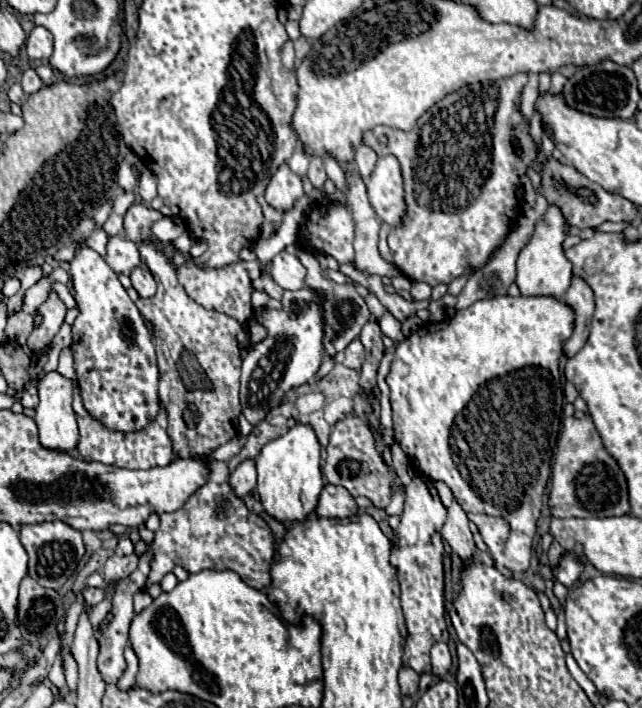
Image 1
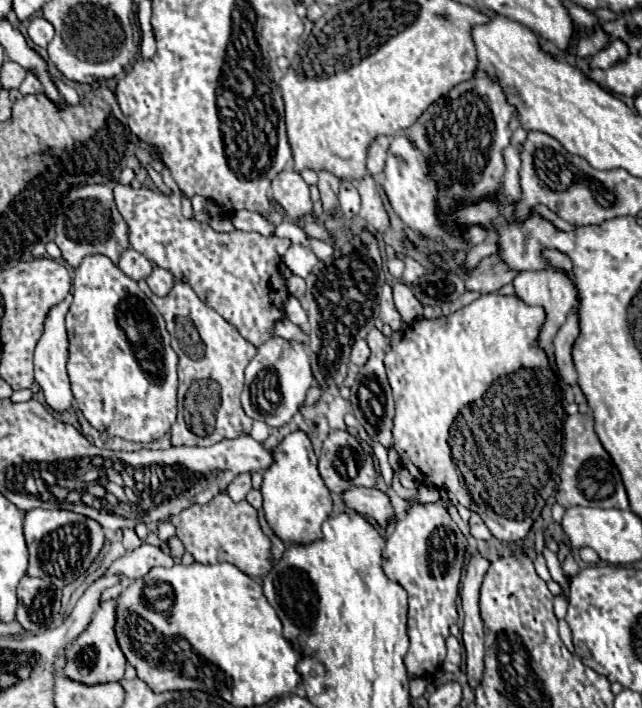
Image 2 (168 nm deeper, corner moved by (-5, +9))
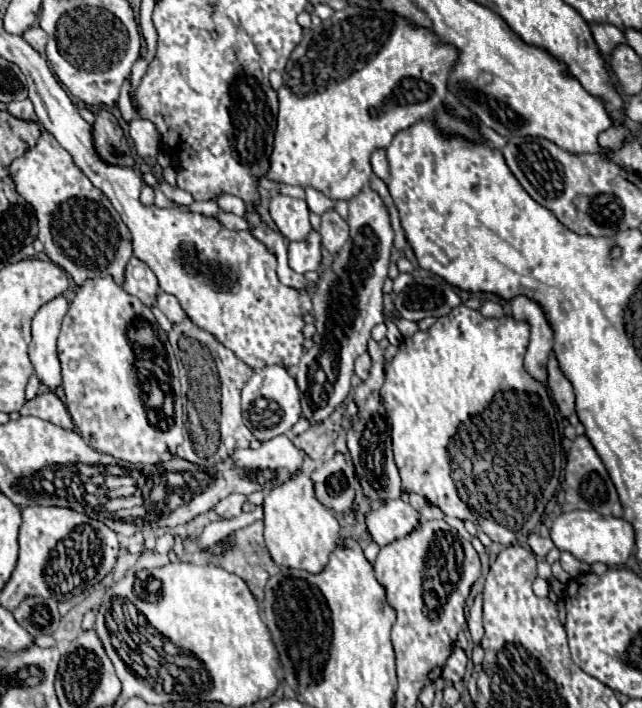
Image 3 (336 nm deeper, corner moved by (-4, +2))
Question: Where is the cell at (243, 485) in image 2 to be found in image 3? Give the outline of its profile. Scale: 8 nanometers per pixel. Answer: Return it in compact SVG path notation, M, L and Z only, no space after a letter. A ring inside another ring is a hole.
M229 494L227 498L223 498L217 506L215 506L215 512L221 516L221 518L235 518L239 516L243 510L243 502L247 500L245 494Z

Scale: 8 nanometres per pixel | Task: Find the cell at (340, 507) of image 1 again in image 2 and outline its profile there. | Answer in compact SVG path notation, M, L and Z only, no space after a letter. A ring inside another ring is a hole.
M352 487L348 491L344 491L342 501L354 509L356 513L376 521L380 527L388 527L388 523L394 519L394 509L390 505L390 497L388 493L376 489L376 487Z

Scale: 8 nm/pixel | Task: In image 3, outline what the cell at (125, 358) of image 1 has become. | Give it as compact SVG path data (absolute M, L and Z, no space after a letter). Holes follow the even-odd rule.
M111 276L91 278L77 290L77 294L69 306L69 312L63 318L63 328L61 328L59 342L57 342L57 352L59 352L59 360L61 360L61 370L63 370L63 390L67 396L69 414L77 426L77 432L91 448L95 448L97 452L103 452L103 454L111 454L111 456L121 458L131 464L137 464L137 462L159 464L159 462L169 460L175 454L175 448L183 442L183 428L185 428L185 416L181 410L181 392L179 392L179 370L177 370L177 360L175 360L173 348L167 340L167 334L159 326L159 322L155 320L149 306L143 306L143 302L139 302L139 298L127 294L119 284L113 282Z

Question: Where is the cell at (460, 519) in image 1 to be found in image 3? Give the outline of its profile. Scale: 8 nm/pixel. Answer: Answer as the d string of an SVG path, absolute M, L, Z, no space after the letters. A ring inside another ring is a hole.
M477 594L477 596L473 598L473 604L469 606L469 618L467 618L467 624L469 624L469 632L471 632L471 640L473 640L473 646L481 644L481 638L483 638L484 635L482 622L482 605L482 594Z

